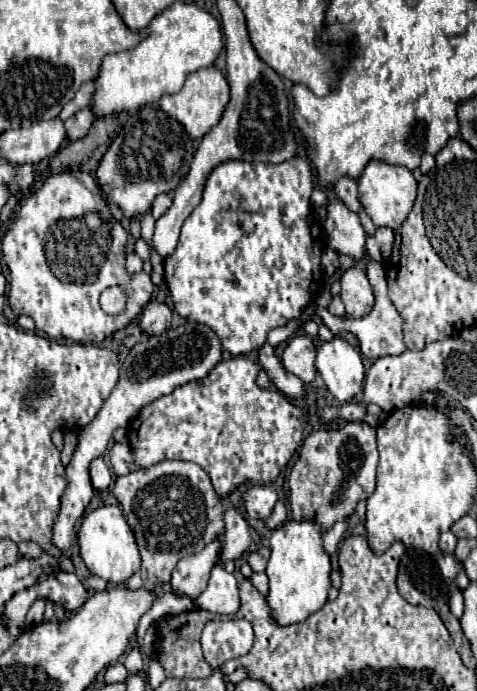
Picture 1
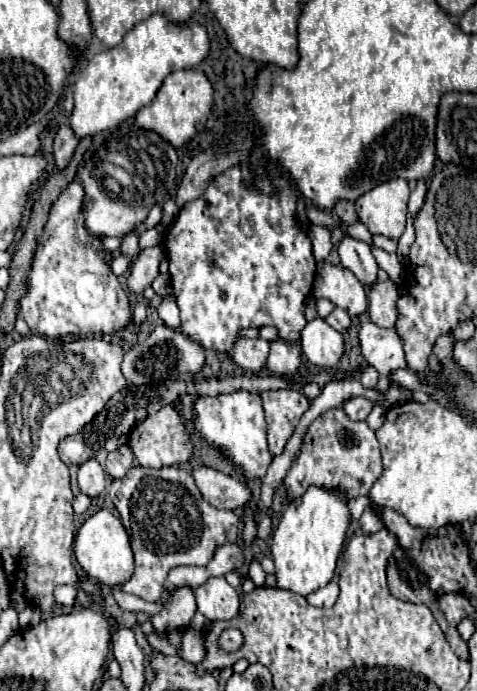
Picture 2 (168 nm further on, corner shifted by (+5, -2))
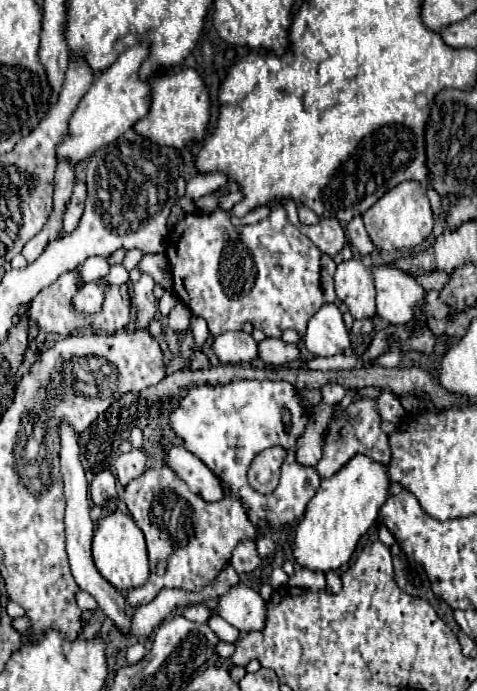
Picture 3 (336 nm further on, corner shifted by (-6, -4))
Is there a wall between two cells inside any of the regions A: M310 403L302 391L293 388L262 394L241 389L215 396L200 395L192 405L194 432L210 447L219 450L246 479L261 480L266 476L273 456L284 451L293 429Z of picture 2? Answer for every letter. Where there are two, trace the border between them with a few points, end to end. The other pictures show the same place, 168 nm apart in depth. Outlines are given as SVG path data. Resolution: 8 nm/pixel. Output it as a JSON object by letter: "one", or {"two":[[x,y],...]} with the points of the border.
{"A":{"two":[[261,394],[260,398],[266,422],[266,446],[272,456]]}}

